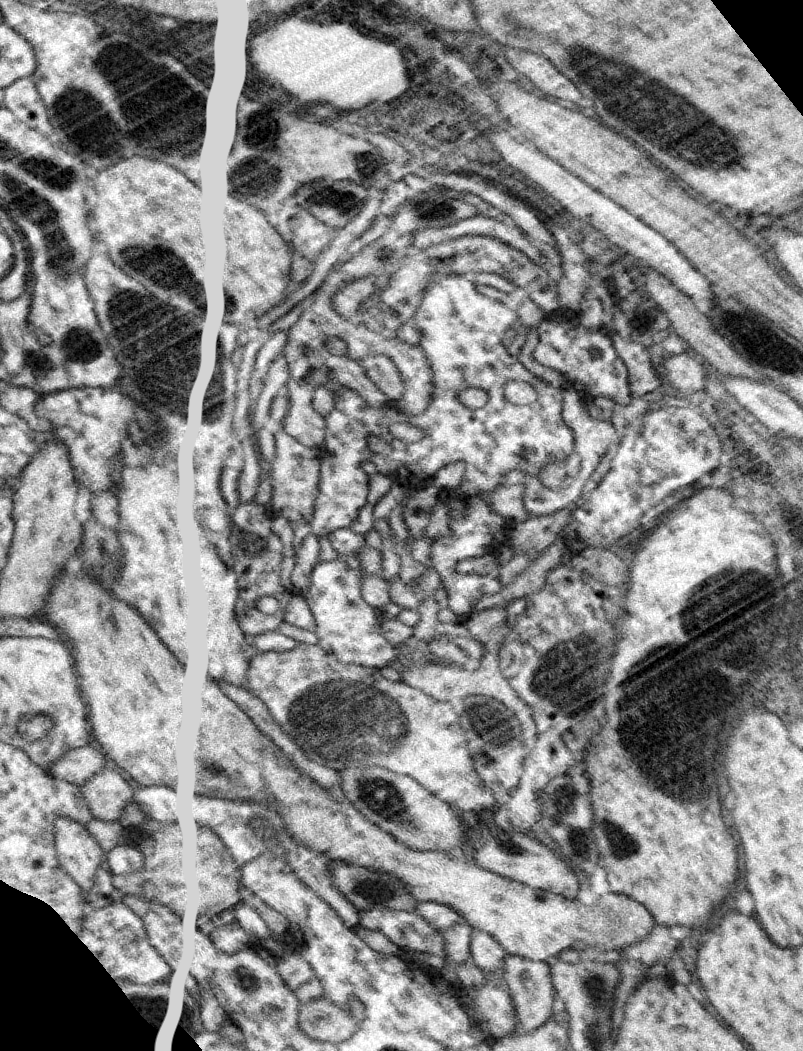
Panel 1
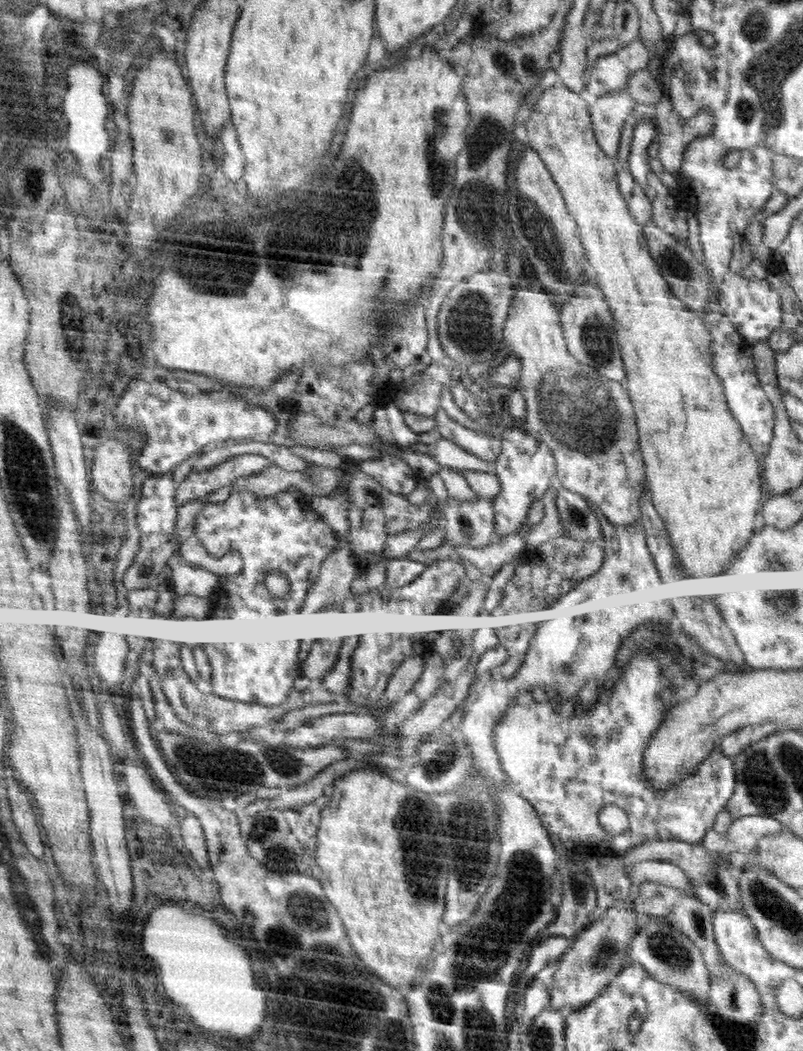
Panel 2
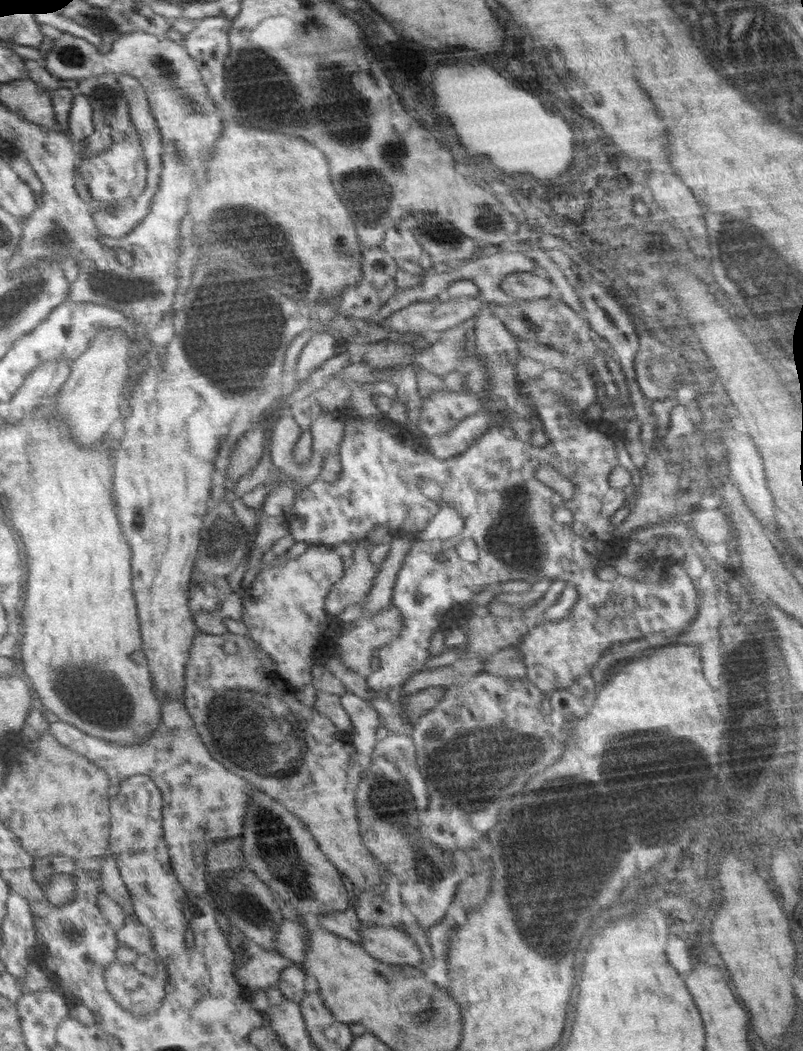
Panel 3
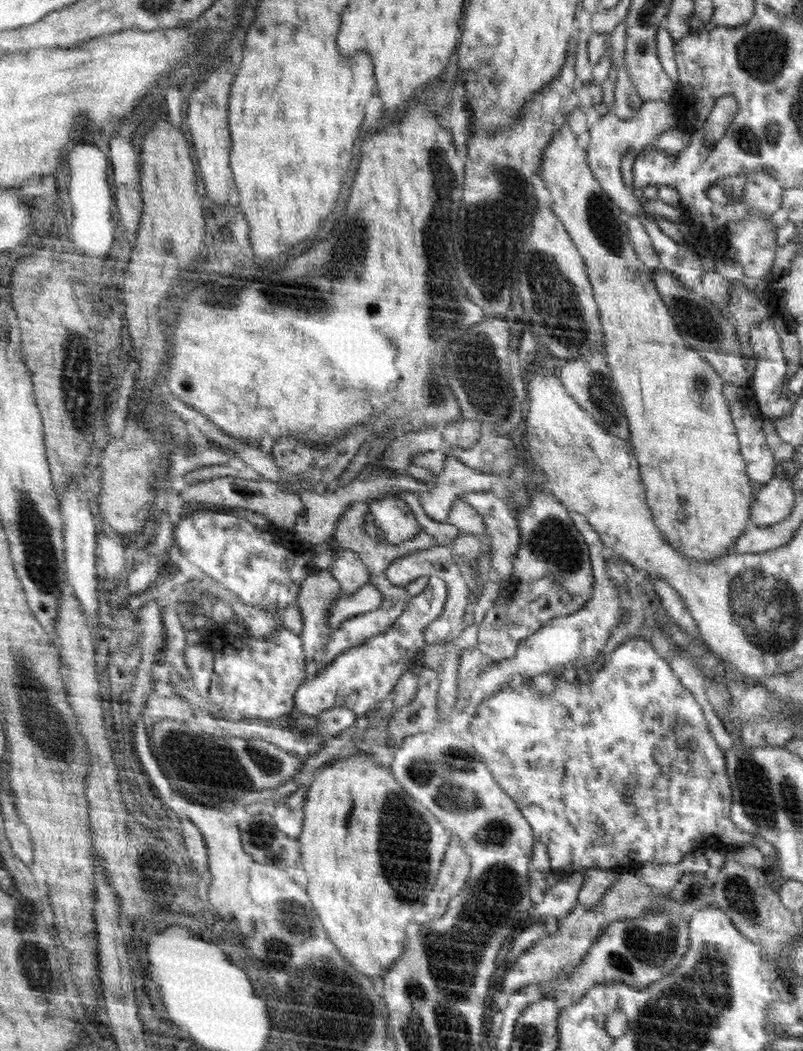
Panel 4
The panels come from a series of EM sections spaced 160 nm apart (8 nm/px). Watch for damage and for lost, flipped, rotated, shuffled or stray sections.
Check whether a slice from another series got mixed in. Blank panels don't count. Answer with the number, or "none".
none

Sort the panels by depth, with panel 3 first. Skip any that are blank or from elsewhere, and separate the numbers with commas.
3, 1, 2, 4

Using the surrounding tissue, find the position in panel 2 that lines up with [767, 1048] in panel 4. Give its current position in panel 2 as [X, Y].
[783, 1029]

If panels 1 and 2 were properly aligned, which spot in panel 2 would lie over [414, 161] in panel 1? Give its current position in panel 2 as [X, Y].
[176, 823]

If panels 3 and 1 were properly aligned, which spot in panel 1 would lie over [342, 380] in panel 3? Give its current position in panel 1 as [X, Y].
[296, 365]

